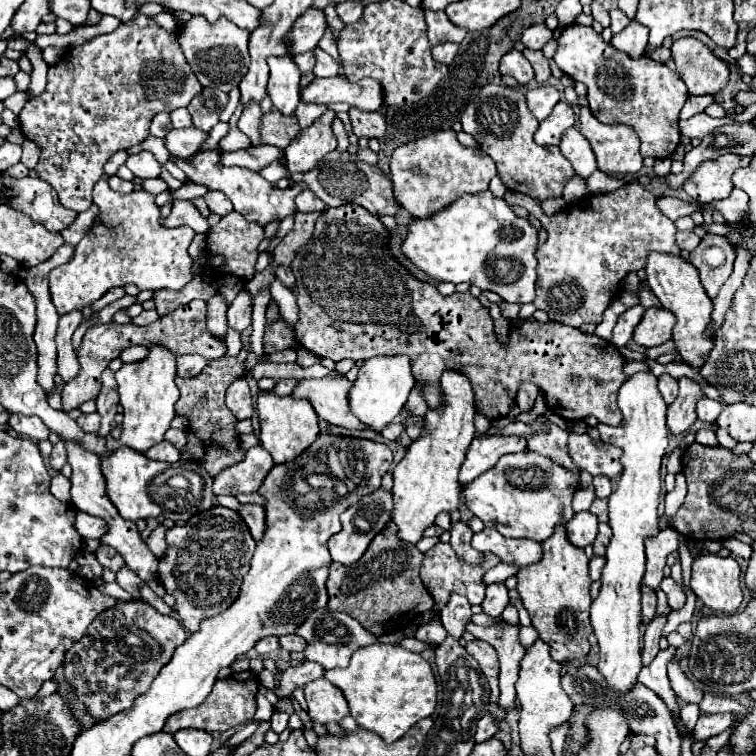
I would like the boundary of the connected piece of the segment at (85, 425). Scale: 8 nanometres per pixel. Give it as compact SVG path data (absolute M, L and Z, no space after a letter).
M93 412L93 414L81 414L81 416L77 418L77 424L81 426L83 432L95 434L95 432L99 430L99 420L101 420L101 416L99 416L97 412Z

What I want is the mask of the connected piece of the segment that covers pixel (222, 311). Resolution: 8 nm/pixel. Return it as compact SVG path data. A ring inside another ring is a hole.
M215 292L209 300L207 300L207 328L211 330L211 334L217 334L217 338L225 338L227 332L227 300L223 298L223 294Z

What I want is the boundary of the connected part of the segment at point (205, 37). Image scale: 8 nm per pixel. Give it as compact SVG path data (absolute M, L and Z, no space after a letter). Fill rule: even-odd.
M193 16L187 24L183 24L179 28L177 40L179 40L179 46L185 54L191 70L195 72L197 80L201 82L201 86L217 88L217 90L223 90L229 94L235 86L239 86L241 78L247 74L249 32L239 30L239 26L235 26L233 22L227 22L227 18L219 18L217 22L211 24L205 18Z

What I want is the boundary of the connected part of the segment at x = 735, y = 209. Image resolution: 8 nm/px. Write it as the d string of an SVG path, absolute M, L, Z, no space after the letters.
M733 188L733 192L725 200L711 202L711 204L715 206L715 210L719 210L723 214L723 218L729 224L745 220L747 212L749 212L749 196L743 190L739 190L739 188Z

